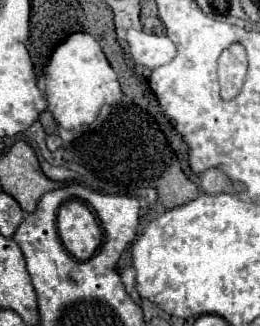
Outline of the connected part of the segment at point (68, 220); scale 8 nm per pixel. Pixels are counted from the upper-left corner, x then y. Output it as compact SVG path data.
M70 199L60 207L58 233L66 249L80 261L90 259L102 245L102 229L94 213L78 199Z

